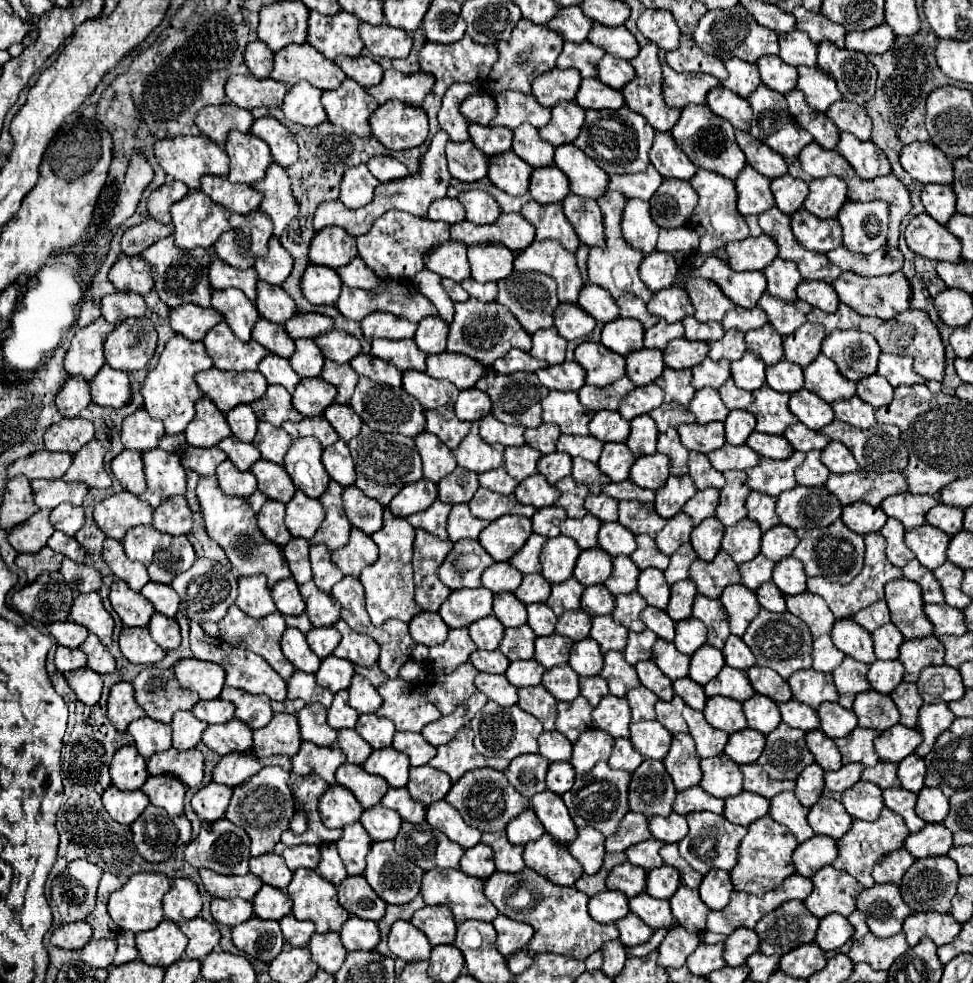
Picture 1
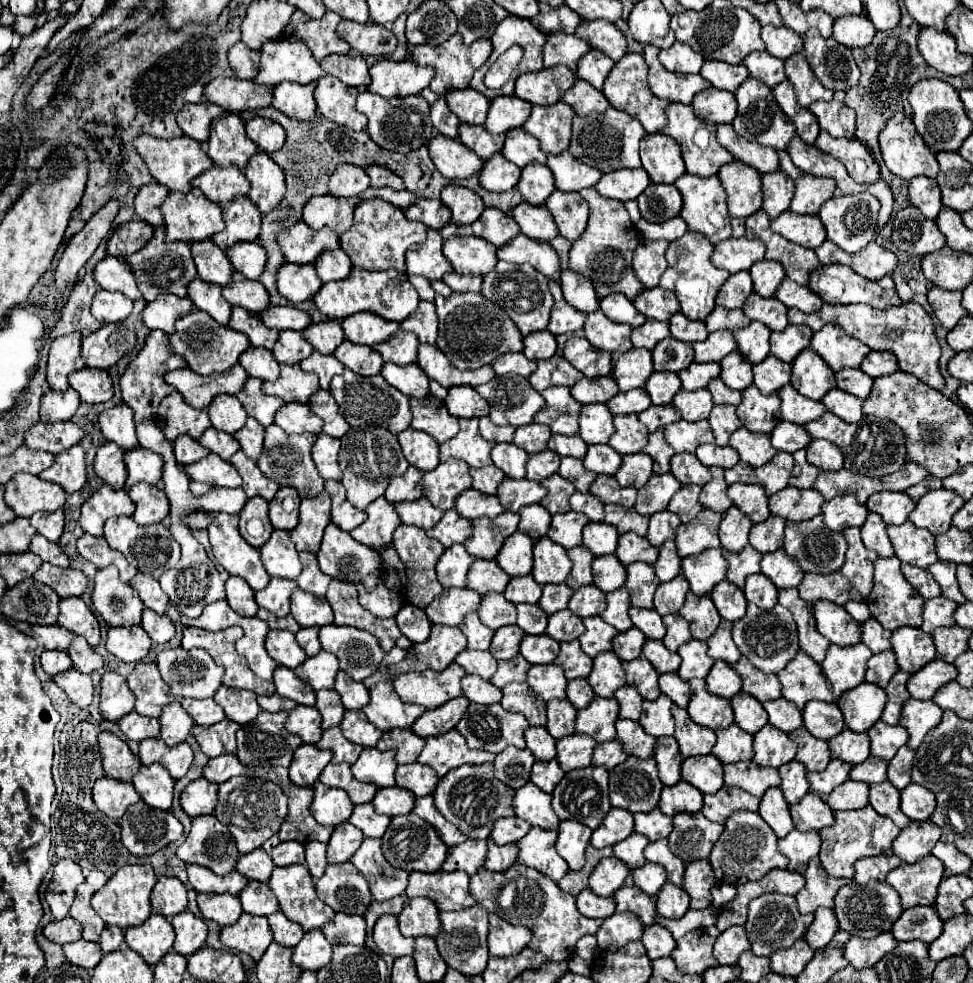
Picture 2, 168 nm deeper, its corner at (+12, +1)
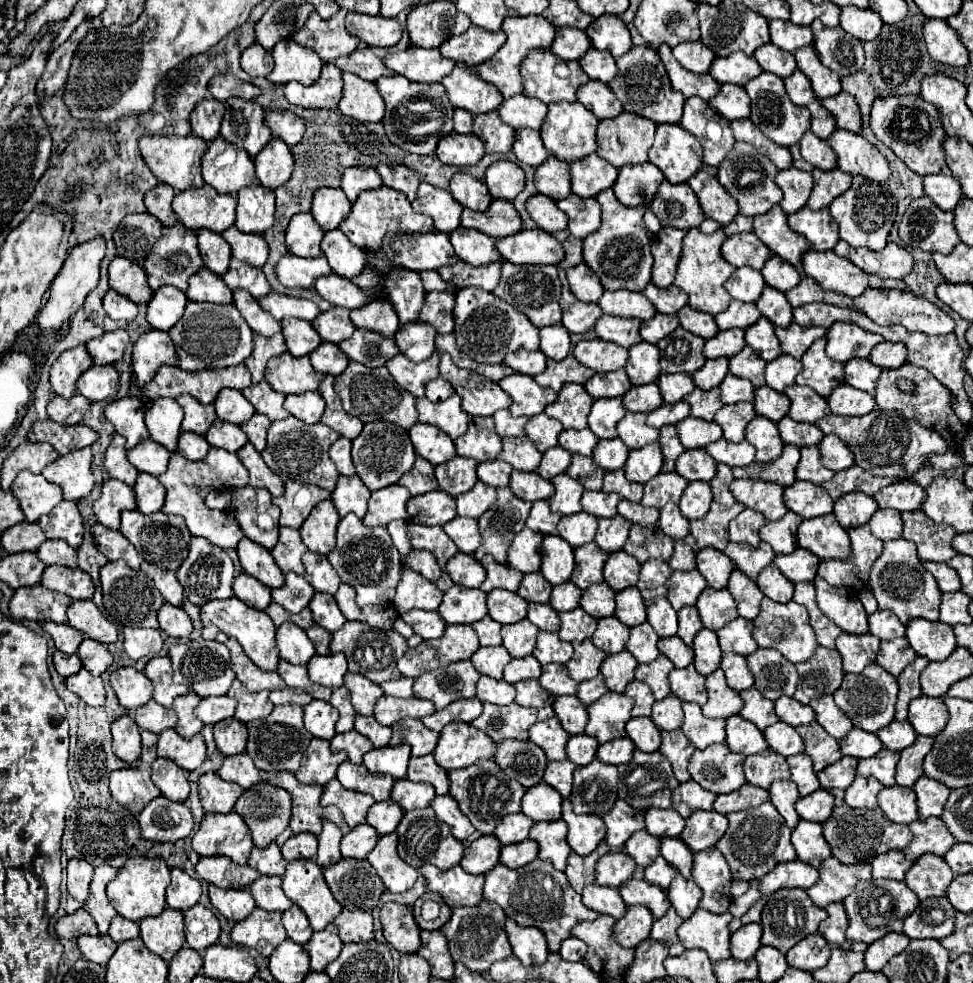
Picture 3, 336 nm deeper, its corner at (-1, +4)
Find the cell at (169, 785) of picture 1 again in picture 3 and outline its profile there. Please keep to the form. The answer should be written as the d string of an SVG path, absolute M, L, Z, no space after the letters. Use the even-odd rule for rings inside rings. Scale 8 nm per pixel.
M156 758L152 762L152 782L160 788L162 796L174 802L184 802L190 794L186 772L166 758Z

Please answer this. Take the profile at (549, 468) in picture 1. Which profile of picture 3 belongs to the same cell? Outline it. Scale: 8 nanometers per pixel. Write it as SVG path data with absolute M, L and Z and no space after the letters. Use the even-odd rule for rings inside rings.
M554 446L554 448L550 448L550 450L546 450L542 454L542 462L538 466L538 474L542 478L548 478L550 480L550 478L566 472L566 468L570 466L570 460L572 460L572 454L570 452L566 452L560 446Z

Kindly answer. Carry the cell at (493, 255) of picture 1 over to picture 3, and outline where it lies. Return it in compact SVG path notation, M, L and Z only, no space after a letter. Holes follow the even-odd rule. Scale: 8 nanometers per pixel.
M460 226L450 234L450 242L454 246L456 256L470 266L502 262L502 256L496 250L496 238L490 238L484 232Z

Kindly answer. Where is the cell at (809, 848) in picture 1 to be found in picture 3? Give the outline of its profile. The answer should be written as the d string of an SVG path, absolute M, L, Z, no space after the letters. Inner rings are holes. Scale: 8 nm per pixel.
M800 820L800 824L792 830L792 846L798 854L798 860L812 864L814 868L820 868L822 860L832 854L830 844L822 834L822 826L808 820Z

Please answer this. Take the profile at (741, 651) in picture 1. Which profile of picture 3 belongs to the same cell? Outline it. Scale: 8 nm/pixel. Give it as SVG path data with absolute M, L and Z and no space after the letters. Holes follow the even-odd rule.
M740 616L730 624L726 624L724 628L720 628L716 634L720 640L722 652L736 652L742 656L752 654L758 648L752 638L752 628L754 628L752 620L746 620Z

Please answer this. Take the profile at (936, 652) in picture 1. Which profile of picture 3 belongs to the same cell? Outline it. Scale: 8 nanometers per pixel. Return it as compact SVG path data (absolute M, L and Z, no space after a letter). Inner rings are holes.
M910 620L906 626L906 638L912 650L928 660L946 660L956 648L952 626L942 622Z

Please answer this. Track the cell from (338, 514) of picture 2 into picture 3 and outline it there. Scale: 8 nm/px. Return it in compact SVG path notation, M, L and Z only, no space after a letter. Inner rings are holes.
M340 476L336 490L332 492L332 502L340 518L344 518L350 512L354 512L358 518L364 518L368 508L368 498L370 490L358 480L358 476Z

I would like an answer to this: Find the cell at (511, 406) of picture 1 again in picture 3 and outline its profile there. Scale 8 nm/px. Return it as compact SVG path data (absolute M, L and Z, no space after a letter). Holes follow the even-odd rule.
M510 374L498 382L498 386L512 398L510 412L514 418L518 416L536 416L542 414L548 404L556 400L556 392L552 388L542 388L532 376Z

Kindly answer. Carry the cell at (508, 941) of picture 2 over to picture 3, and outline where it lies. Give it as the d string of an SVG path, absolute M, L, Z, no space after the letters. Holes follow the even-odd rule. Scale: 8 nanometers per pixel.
M506 918L504 926L514 956L526 966L538 966L548 958L546 938L538 928L524 928L518 926L512 918Z

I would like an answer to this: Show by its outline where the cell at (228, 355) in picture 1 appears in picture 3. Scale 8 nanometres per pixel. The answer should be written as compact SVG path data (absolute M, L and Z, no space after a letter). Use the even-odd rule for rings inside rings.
M190 302L186 306L186 312L182 320L168 332L178 358L180 358L180 368L182 370L220 370L228 366L242 364L254 348L252 342L252 330L238 312L234 304L202 304L202 302Z

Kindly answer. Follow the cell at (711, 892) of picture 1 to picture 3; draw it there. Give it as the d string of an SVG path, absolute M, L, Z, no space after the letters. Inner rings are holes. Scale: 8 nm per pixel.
M716 848L694 854L692 878L704 892L700 908L710 910L714 914L722 914L728 910L732 900L730 898L732 874L724 856Z

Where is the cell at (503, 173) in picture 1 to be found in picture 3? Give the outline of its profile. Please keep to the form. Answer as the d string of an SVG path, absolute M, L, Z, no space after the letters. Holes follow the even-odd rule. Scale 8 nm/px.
M508 160L494 162L486 170L484 184L488 186L494 198L514 200L516 194L524 188L524 170L516 162L508 162Z

